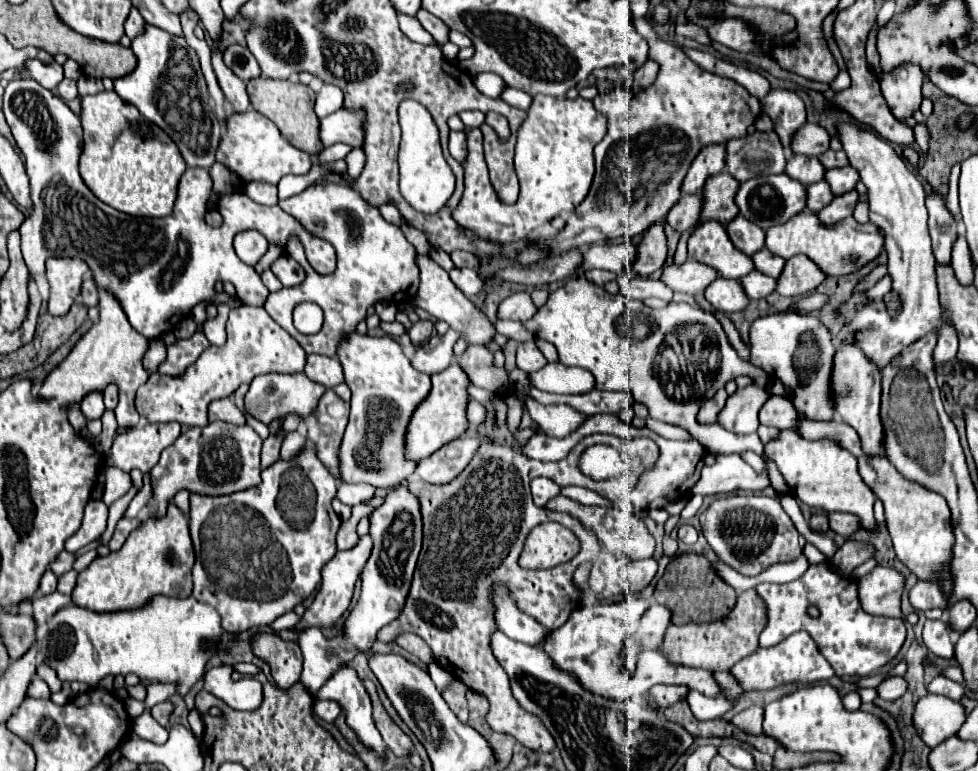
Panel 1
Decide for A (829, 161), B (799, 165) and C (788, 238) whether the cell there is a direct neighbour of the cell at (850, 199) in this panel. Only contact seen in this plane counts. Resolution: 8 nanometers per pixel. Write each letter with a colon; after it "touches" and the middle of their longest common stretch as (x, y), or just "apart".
A: apart
B: apart
C: touches (831, 224)

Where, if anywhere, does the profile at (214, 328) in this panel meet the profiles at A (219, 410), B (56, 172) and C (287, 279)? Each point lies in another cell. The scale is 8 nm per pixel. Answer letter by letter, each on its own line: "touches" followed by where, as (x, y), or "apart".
A: apart
B: touches (225, 303)
C: apart

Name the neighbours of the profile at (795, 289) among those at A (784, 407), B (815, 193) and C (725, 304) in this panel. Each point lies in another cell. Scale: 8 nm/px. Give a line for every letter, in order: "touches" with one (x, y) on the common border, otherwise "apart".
A: apart
B: apart
C: apart

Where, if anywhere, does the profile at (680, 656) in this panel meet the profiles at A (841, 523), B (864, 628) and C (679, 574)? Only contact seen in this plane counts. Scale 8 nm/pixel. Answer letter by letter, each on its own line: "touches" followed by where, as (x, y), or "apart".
A: apart
B: touches (766, 614)
C: touches (708, 621)

